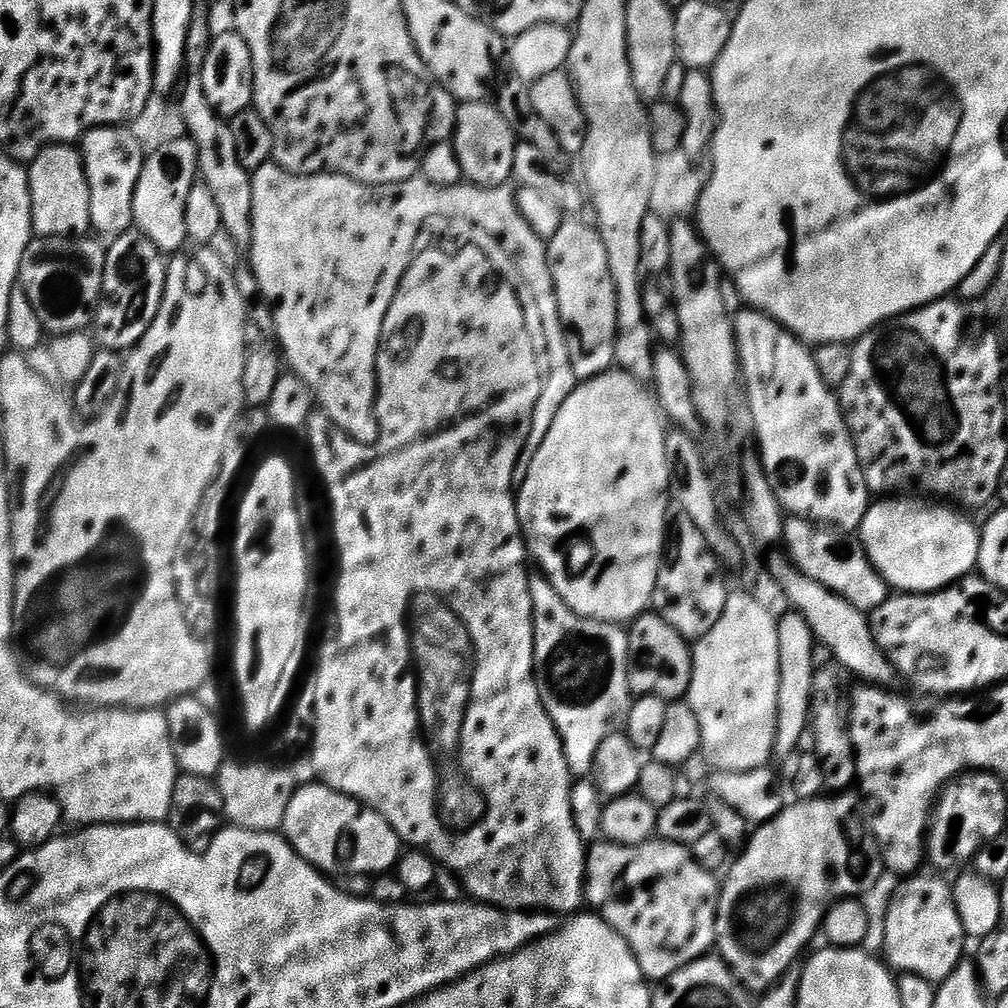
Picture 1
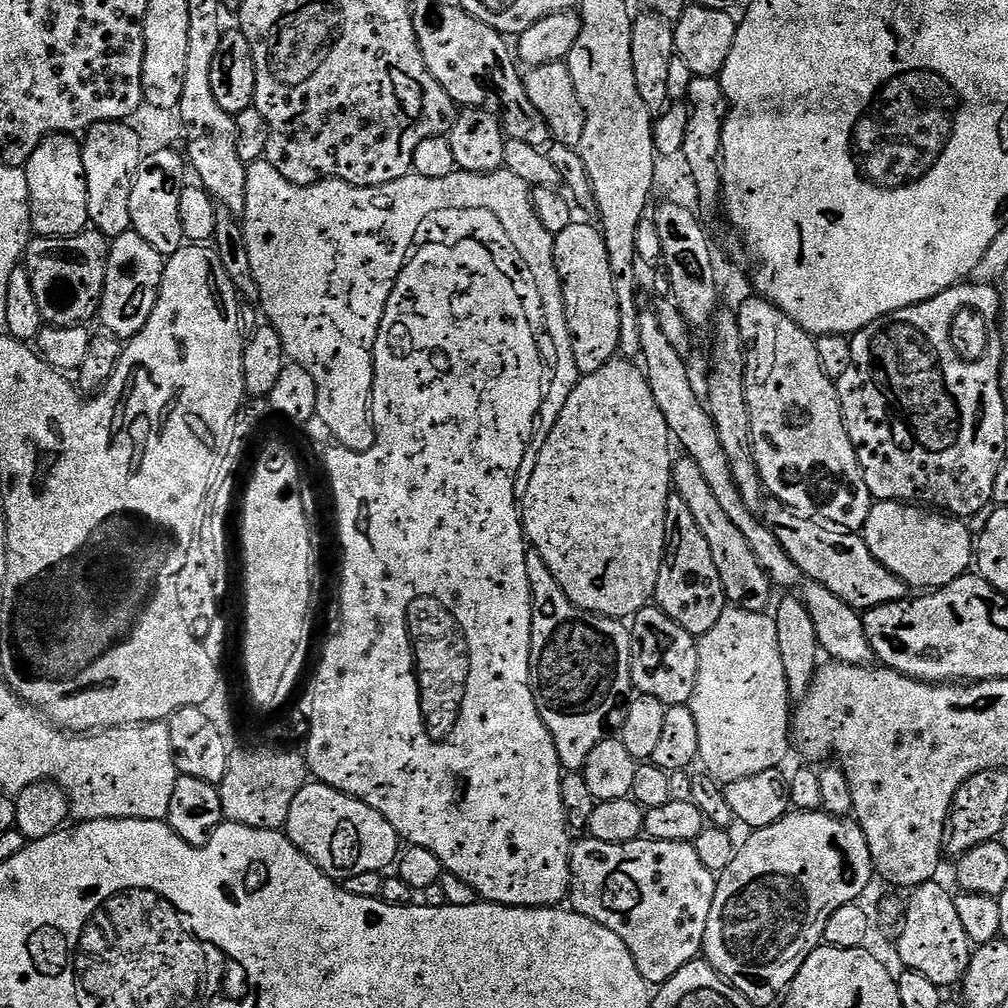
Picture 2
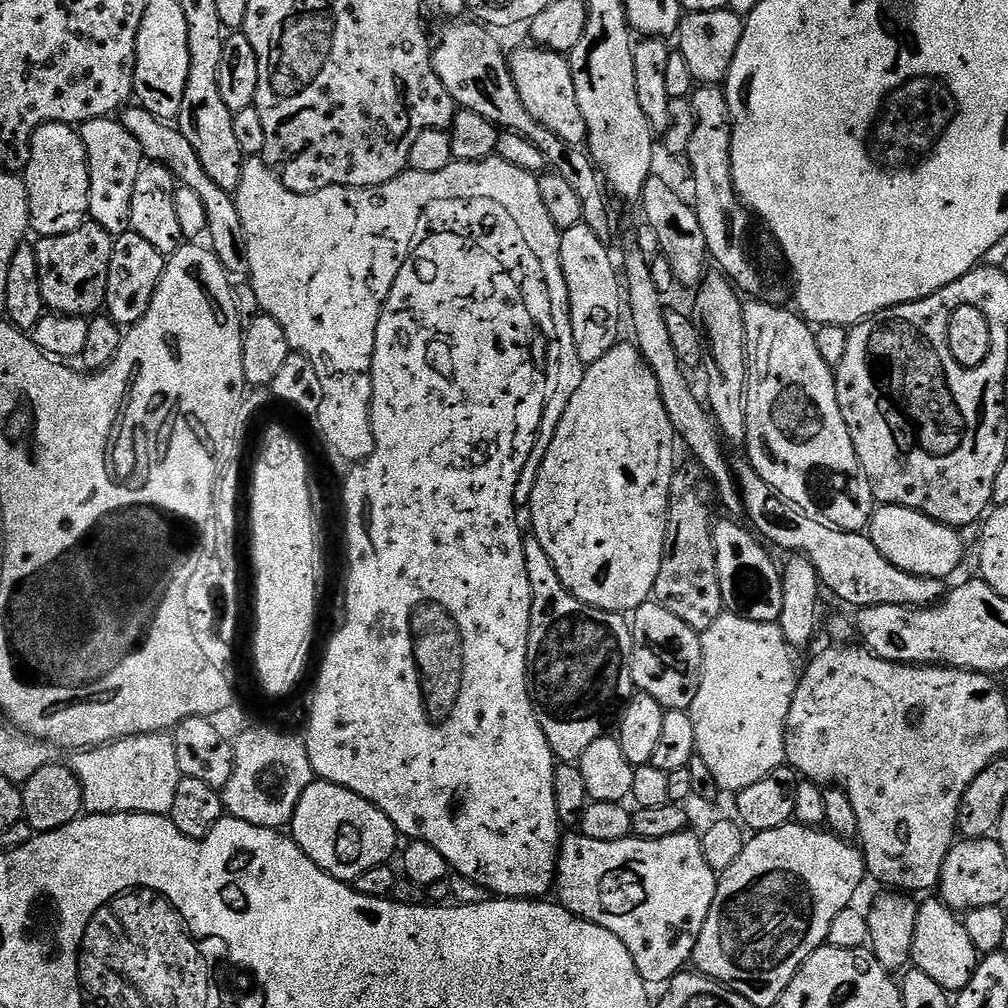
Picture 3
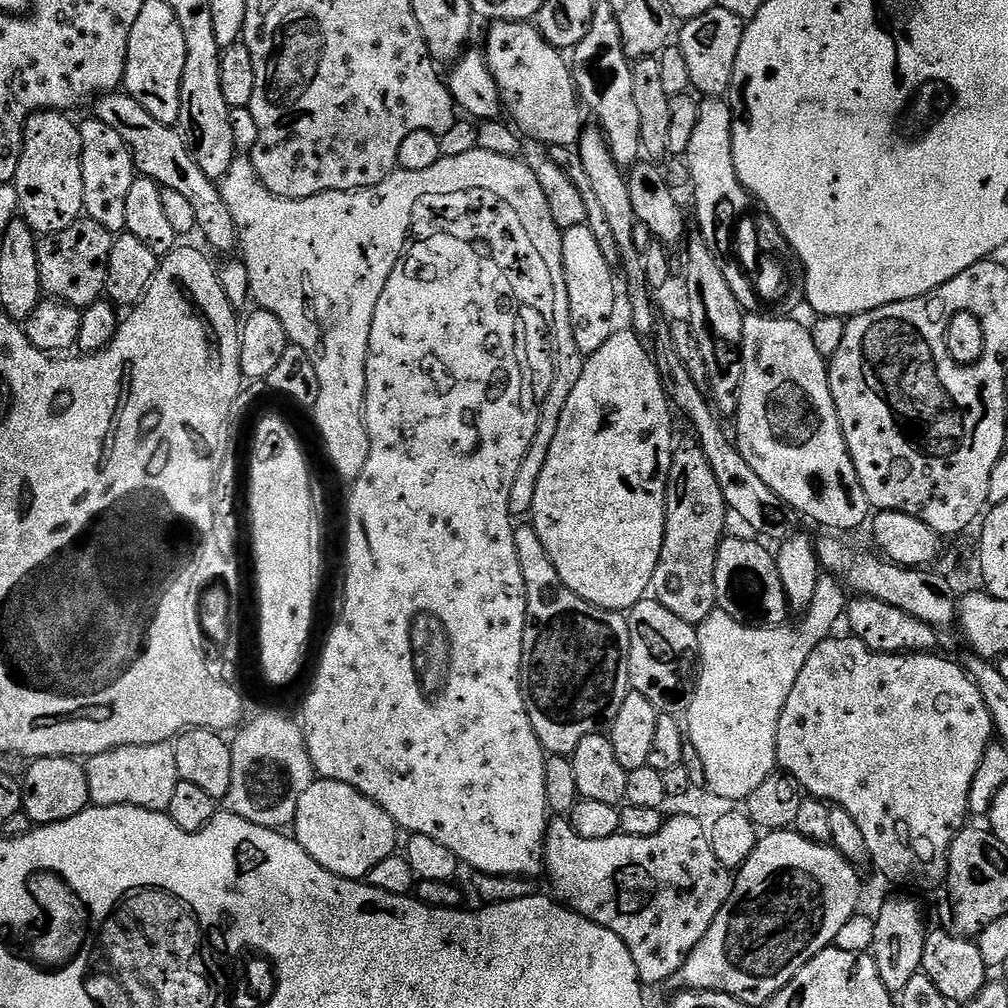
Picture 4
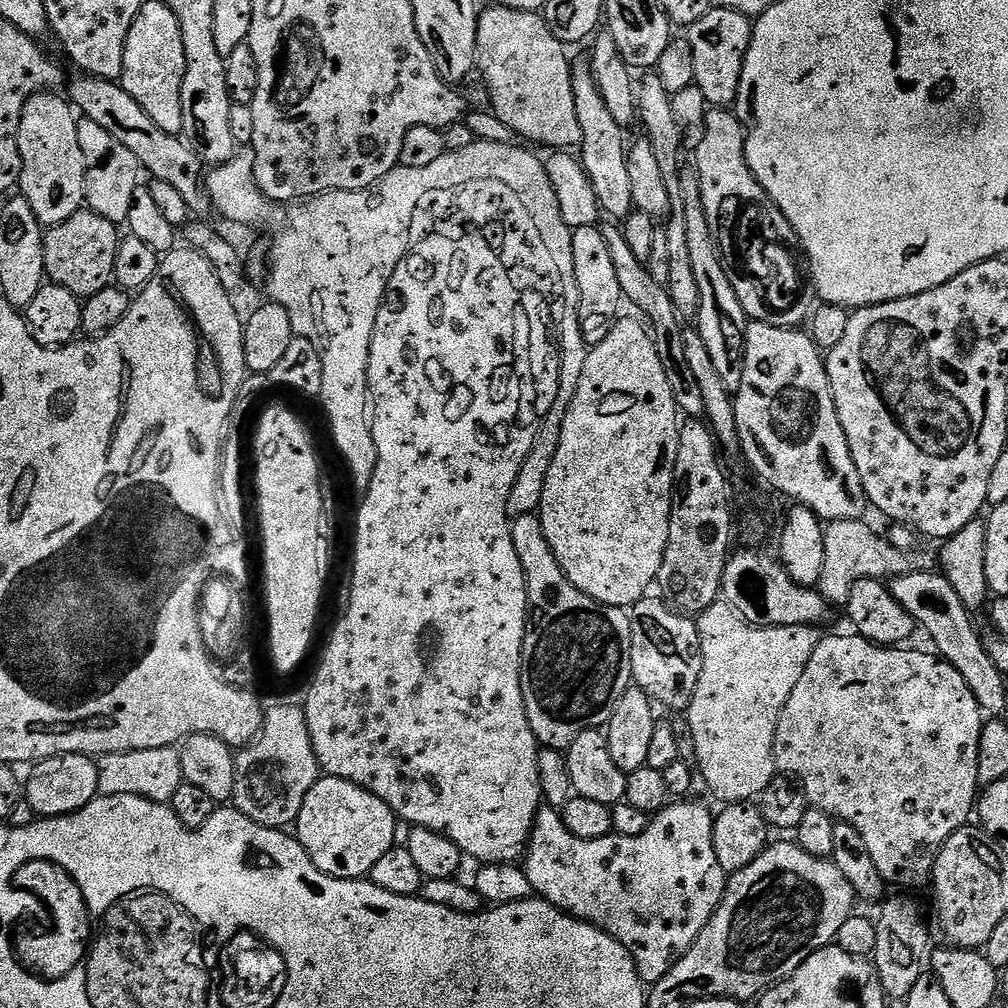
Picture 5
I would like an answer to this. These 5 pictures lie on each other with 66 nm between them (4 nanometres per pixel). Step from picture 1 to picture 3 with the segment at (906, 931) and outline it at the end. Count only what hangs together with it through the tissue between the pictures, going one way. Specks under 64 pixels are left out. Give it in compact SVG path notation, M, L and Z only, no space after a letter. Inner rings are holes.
M935 899L919 905L910 960L915 967L922 970L922 974L930 974L930 978L934 978L938 986L955 994L964 989L970 978L974 978L978 953L974 942L970 942L970 934L966 934L963 919L943 899Z

